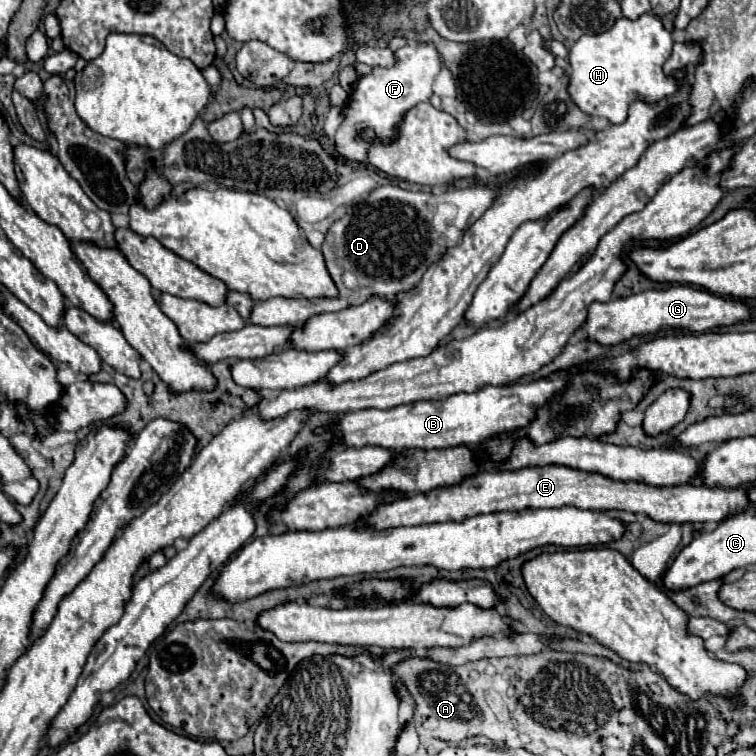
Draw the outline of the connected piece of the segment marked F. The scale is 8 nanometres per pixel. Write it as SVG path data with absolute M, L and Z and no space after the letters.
M410 42L394 52L394 66L372 68L370 74L360 76L344 106L344 122L336 132L336 150L350 162L366 162L368 144L356 138L358 130L372 128L382 142L390 142L404 112L418 102L430 100L432 82L440 66L442 58L438 58L438 50L434 50L430 42Z

